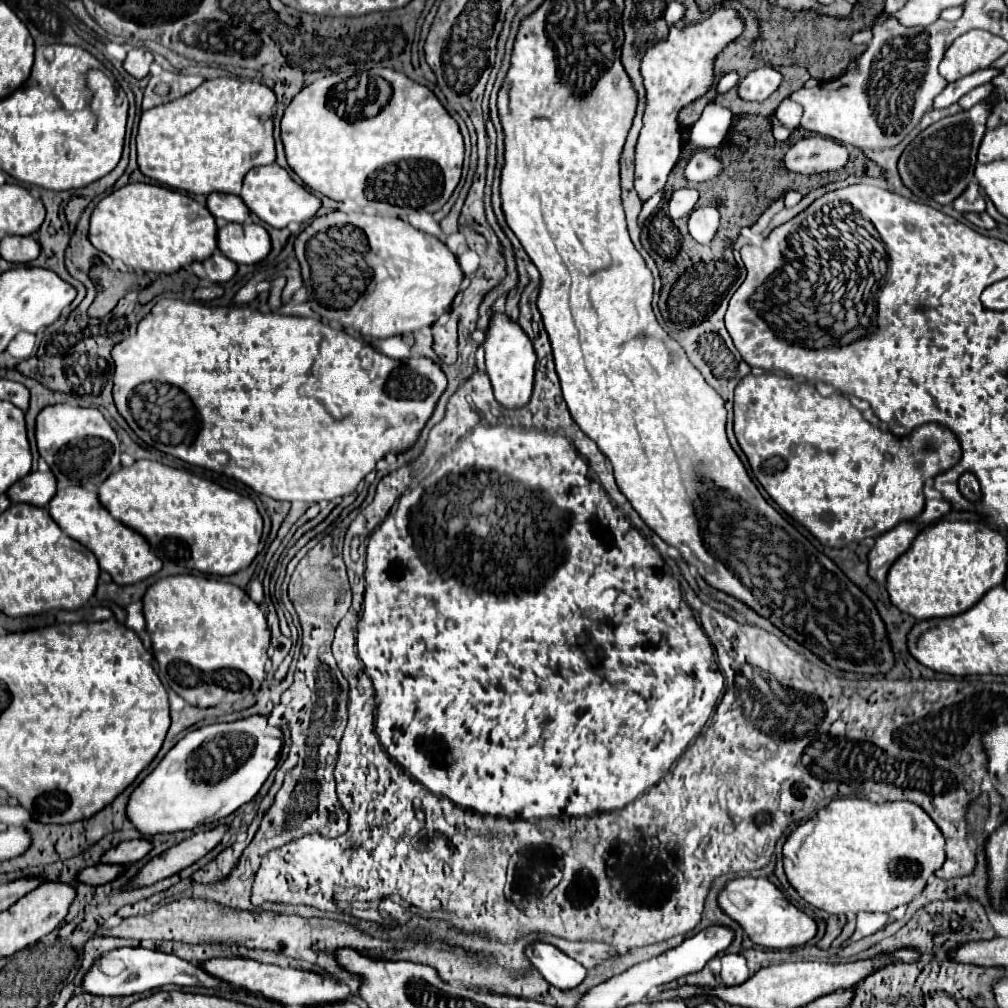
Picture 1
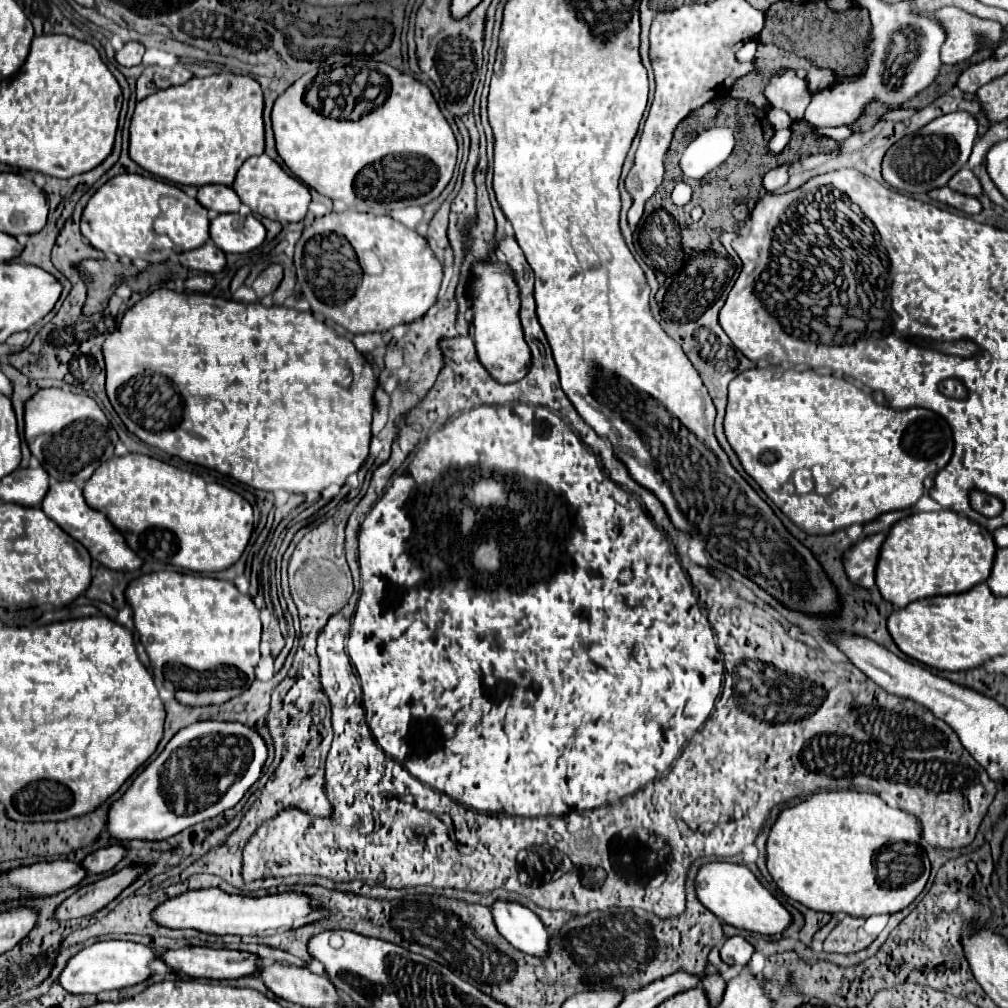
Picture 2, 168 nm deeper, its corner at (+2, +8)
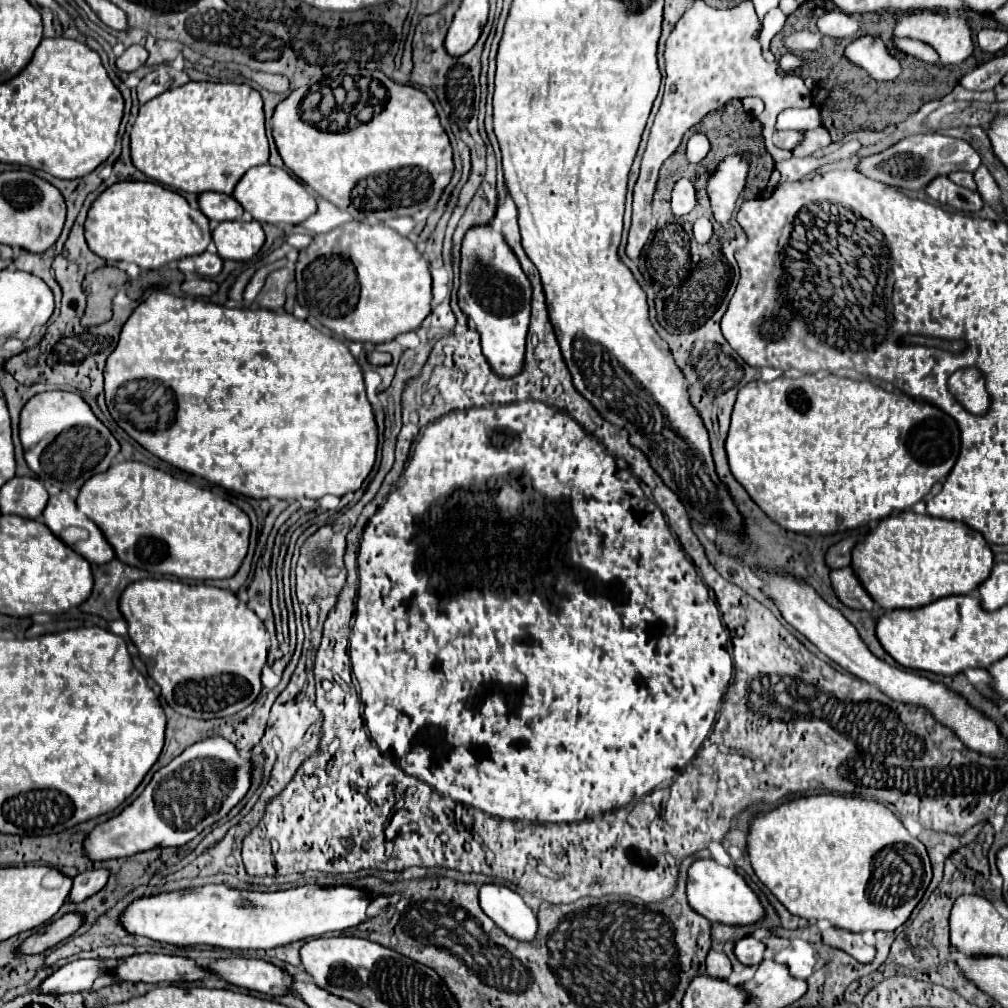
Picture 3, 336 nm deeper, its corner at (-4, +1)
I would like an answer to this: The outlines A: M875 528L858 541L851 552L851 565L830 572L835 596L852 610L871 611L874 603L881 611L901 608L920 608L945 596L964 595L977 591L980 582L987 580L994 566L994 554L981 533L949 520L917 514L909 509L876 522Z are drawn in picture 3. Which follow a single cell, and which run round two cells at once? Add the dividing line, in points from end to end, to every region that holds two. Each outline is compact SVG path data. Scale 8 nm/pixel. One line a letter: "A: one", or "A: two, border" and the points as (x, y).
A: two, border (850, 565), (854, 575), (874, 602)

